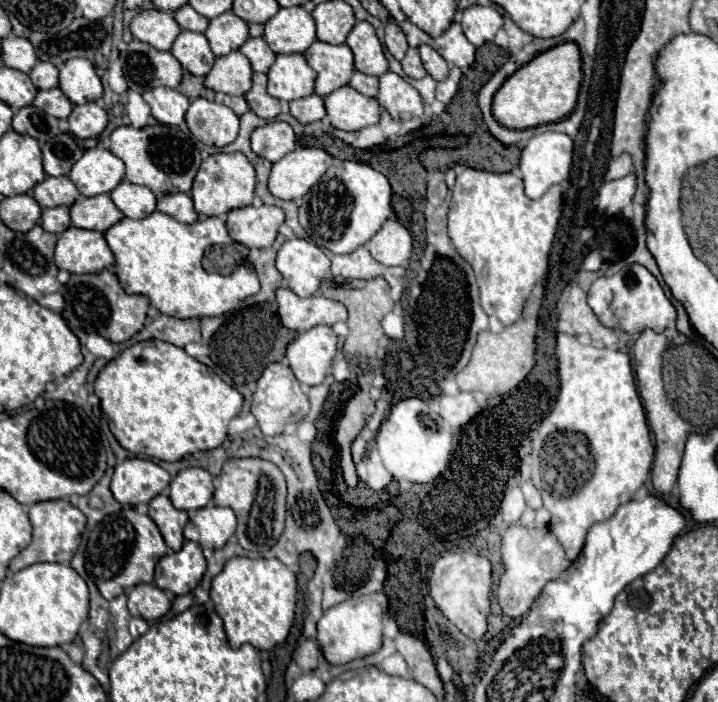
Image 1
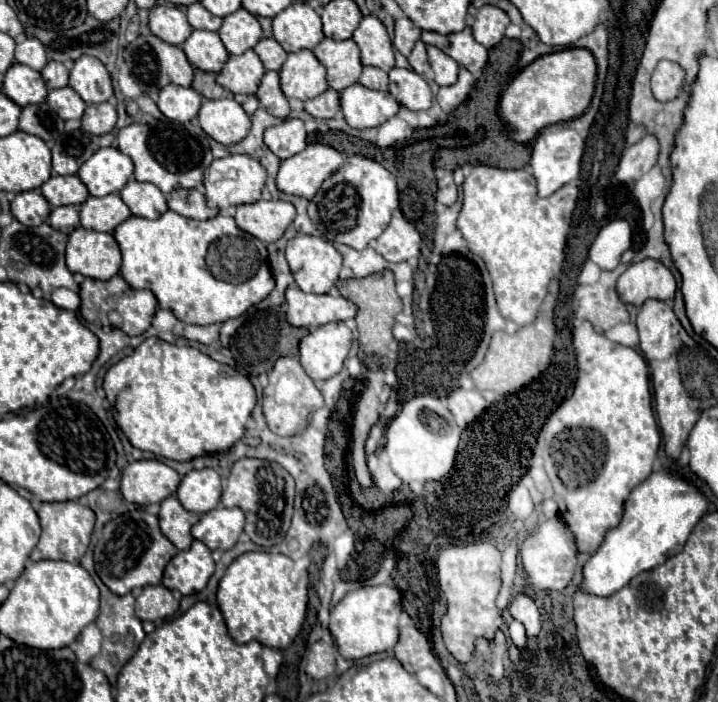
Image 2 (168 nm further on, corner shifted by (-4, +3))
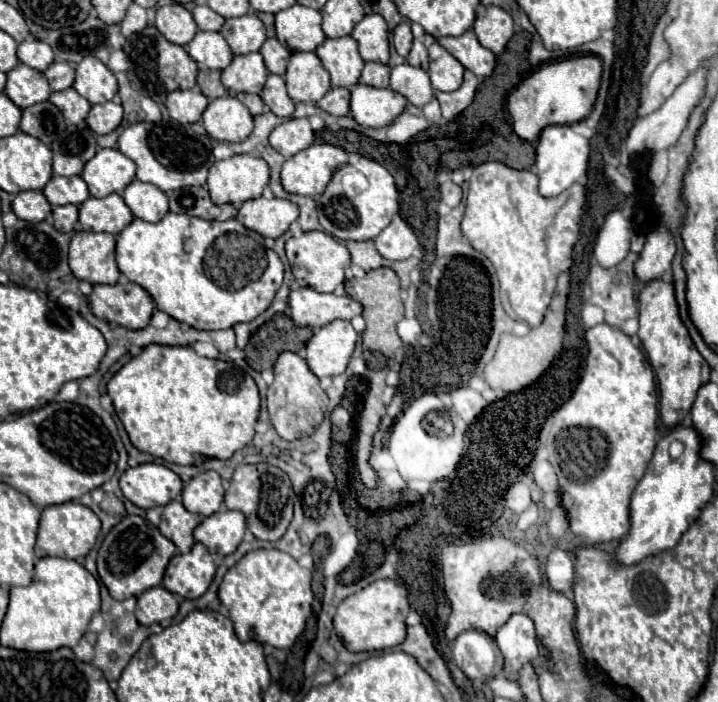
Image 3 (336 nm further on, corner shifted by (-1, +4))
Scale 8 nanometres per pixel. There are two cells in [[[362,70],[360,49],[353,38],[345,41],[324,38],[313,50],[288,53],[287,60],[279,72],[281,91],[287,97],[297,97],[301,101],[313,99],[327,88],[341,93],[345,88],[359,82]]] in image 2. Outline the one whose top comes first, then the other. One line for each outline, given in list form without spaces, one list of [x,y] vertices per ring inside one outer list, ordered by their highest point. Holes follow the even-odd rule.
[[[324,38],[313,48],[313,54],[326,69],[328,88],[341,93],[359,82],[363,65],[360,49],[353,38],[345,41]]]
[[[313,50],[288,53],[279,75],[283,94],[301,101],[313,99],[328,88],[326,69],[315,57]]]

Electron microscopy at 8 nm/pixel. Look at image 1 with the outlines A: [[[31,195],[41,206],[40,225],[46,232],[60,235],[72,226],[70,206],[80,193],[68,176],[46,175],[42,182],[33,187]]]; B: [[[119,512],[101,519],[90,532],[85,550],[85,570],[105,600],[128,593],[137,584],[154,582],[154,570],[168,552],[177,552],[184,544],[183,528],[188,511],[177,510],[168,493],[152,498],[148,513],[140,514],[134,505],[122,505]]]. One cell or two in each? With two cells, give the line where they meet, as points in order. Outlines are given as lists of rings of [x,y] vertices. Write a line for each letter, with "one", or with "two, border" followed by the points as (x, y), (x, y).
A: two, border (69, 207), (66, 205), (55, 205), (53, 207), (41, 208)
B: two, border (148, 513), (161, 532), (169, 551)

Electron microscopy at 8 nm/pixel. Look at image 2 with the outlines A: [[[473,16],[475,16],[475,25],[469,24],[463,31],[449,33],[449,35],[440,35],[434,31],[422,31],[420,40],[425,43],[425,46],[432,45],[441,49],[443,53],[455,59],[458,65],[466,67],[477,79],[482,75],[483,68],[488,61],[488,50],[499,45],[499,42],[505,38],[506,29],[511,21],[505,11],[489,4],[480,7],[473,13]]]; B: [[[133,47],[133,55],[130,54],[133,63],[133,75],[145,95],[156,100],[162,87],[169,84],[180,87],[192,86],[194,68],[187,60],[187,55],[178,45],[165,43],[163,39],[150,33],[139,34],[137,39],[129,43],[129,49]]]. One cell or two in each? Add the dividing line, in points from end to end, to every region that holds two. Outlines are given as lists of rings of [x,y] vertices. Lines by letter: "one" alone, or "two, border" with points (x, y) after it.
A: two, border (471, 25), (472, 36), (488, 49)
B: one

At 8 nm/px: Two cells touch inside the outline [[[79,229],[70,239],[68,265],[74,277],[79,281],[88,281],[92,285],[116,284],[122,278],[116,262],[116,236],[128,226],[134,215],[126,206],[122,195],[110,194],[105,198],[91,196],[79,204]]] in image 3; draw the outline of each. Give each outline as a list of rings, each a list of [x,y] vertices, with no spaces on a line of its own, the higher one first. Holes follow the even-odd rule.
[[[110,194],[105,198],[91,196],[79,204],[79,230],[89,232],[107,232],[117,236],[128,226],[134,215],[126,206],[122,195]]]
[[[76,229],[70,239],[68,265],[79,281],[116,284],[122,278],[116,262],[116,236]]]

